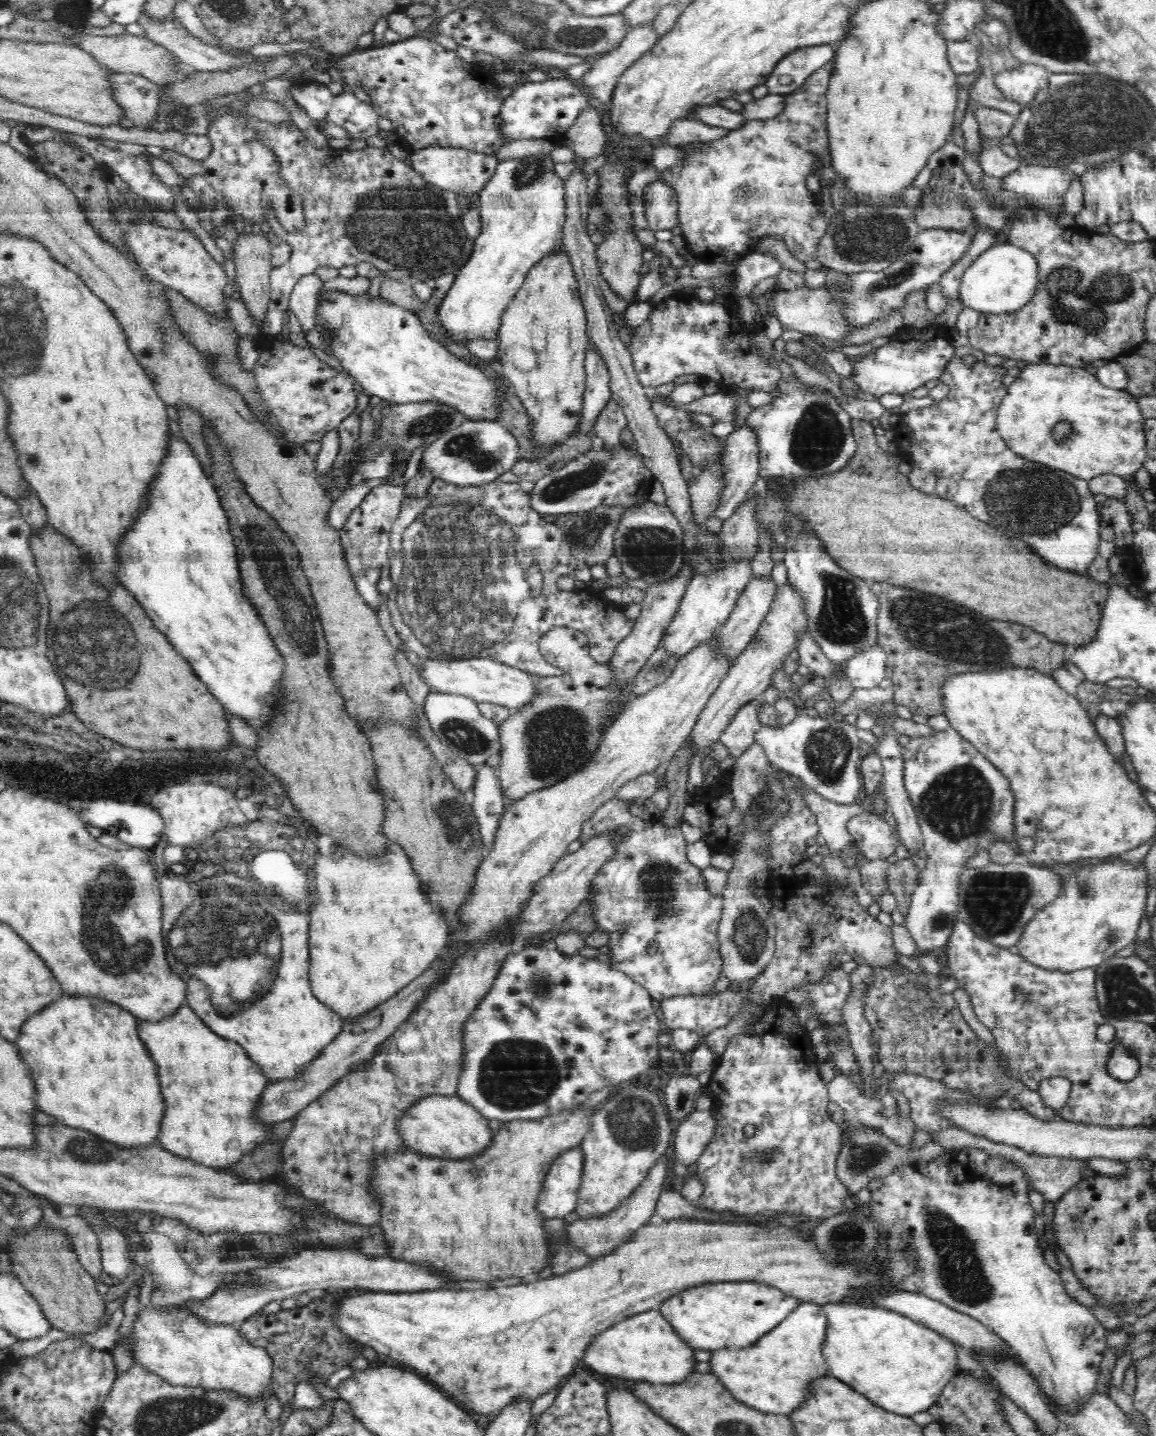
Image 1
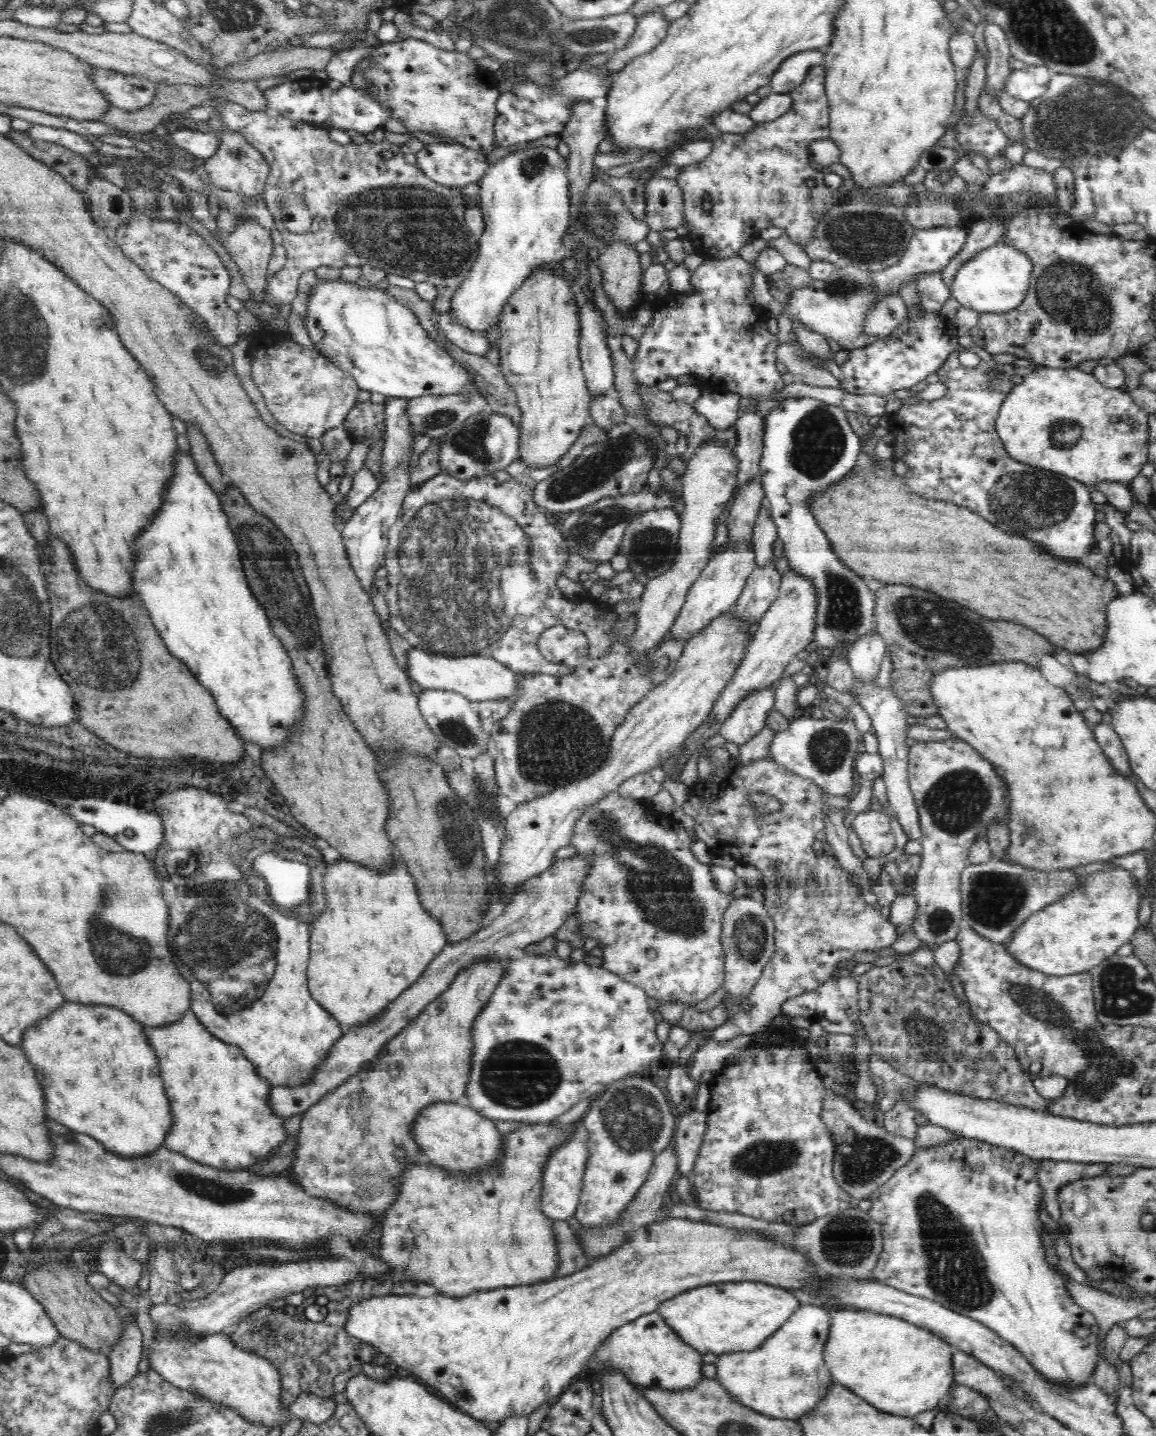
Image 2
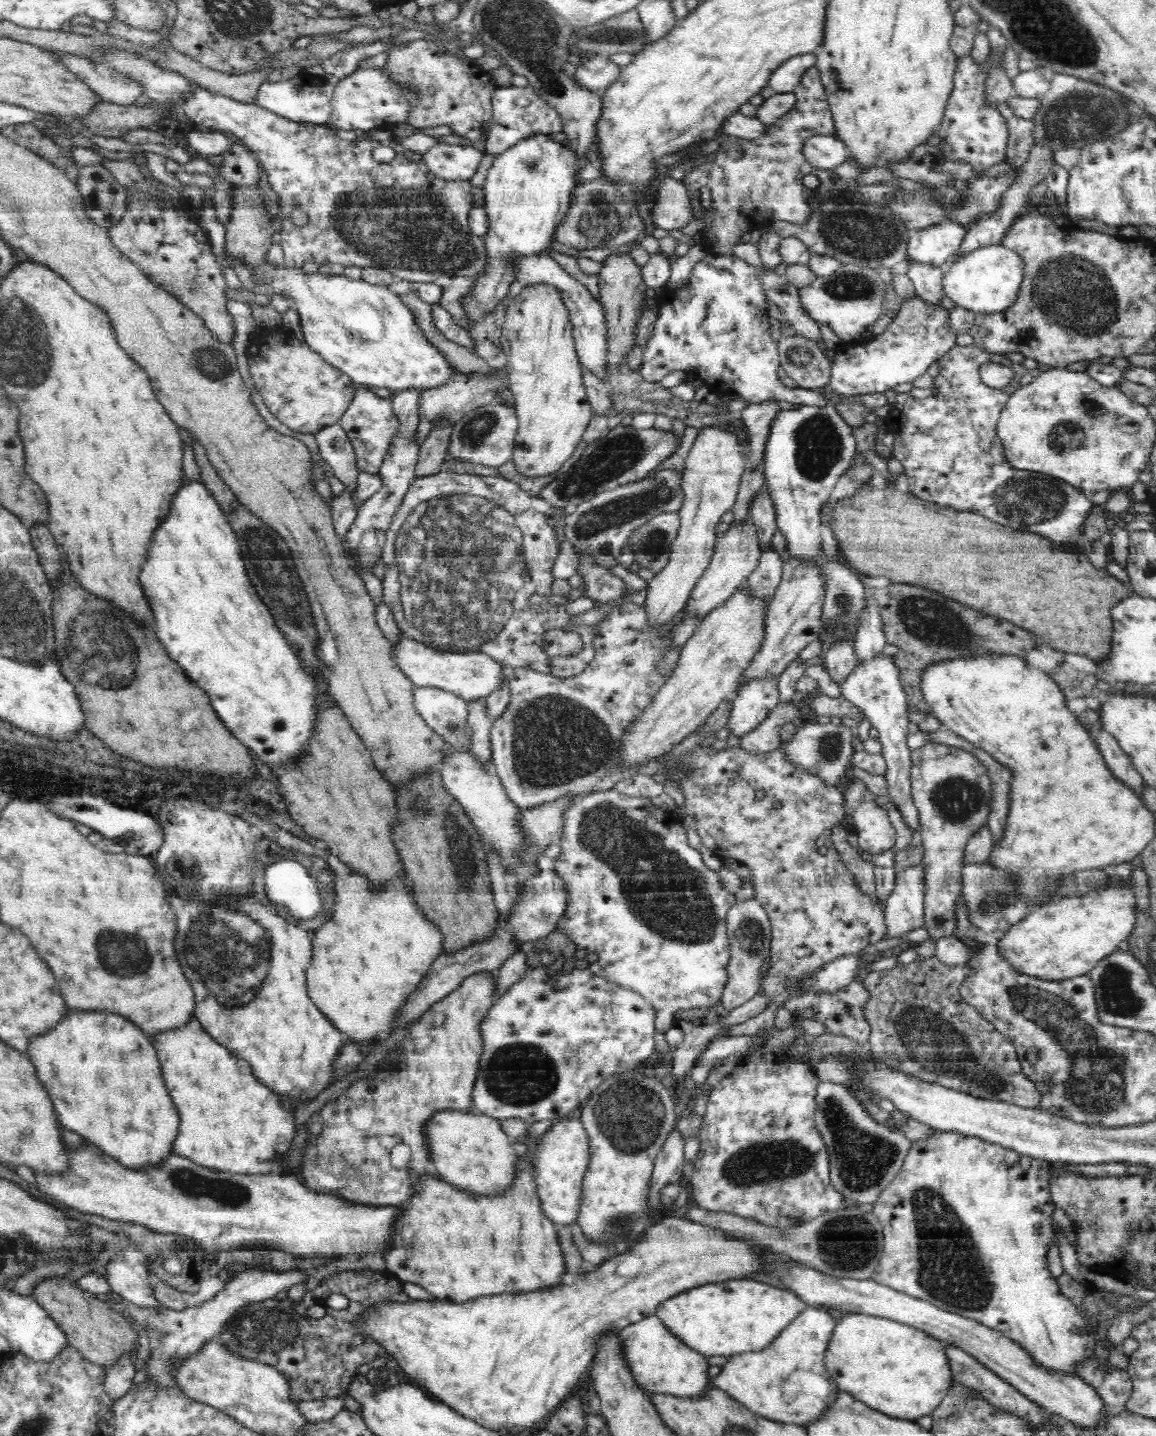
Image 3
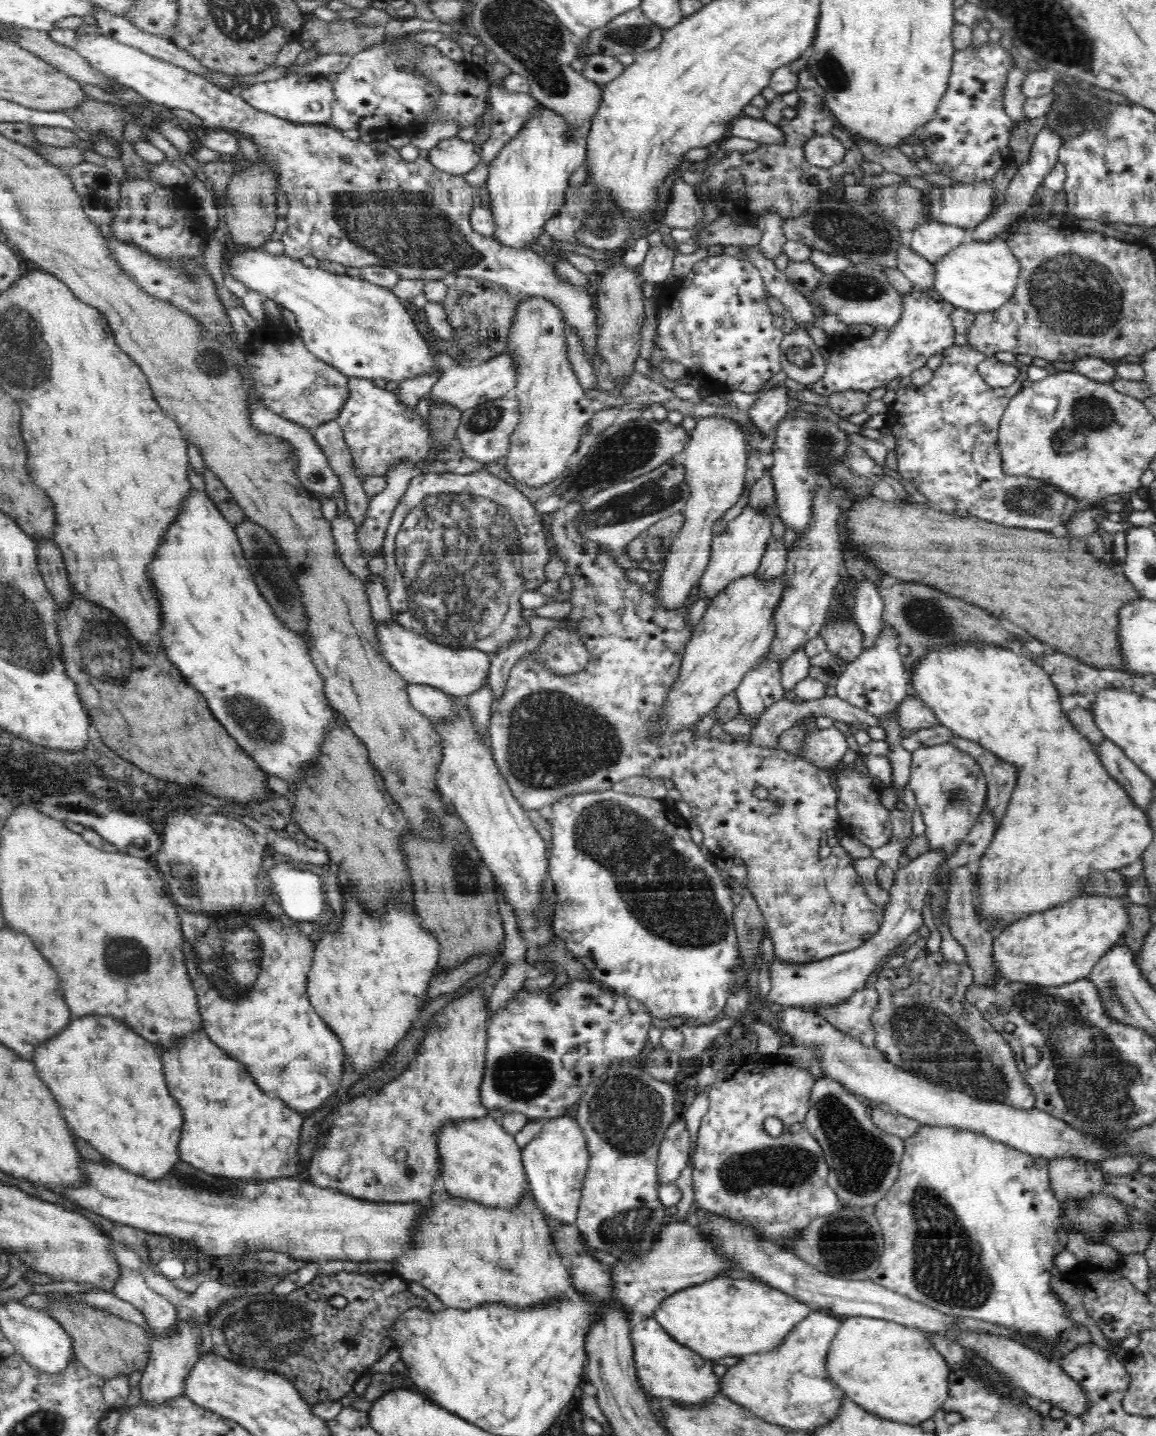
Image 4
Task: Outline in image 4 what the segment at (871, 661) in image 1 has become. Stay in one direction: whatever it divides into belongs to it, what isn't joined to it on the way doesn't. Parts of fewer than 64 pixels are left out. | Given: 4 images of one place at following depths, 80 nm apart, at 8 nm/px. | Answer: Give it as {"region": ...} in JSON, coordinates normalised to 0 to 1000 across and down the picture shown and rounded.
{"region":[[[746,404],[741,409],[740,422],[737,429],[747,442],[747,452],[757,449],[765,436],[764,419],[759,412],[760,408],[754,404]]]}

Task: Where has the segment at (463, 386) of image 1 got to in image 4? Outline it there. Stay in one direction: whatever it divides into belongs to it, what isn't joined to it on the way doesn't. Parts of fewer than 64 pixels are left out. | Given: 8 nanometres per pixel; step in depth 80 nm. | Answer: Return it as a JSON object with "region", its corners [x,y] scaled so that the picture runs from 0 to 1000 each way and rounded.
{"region":[[[199,174],[197,179],[195,180],[195,185],[198,187],[198,190],[202,193],[202,195],[211,197],[215,201],[228,205],[230,208],[237,209],[240,212],[242,212],[244,214],[252,216],[257,223],[258,228],[260,228],[260,233],[264,238],[266,243],[272,247],[277,251],[290,255],[296,260],[304,263],[315,263],[315,265],[337,265],[337,266],[349,266],[351,265],[356,265],[356,263],[363,263],[363,262],[372,262],[375,260],[375,256],[381,256],[377,249],[375,249],[373,242],[369,240],[369,238],[362,232],[362,227],[356,218],[352,216],[352,214],[346,210],[346,208],[339,204],[339,202],[327,199],[313,194],[312,193],[303,193],[302,192],[289,191],[282,189],[275,186],[265,186],[262,182],[253,181],[253,180],[246,178],[235,178],[229,174]]]}

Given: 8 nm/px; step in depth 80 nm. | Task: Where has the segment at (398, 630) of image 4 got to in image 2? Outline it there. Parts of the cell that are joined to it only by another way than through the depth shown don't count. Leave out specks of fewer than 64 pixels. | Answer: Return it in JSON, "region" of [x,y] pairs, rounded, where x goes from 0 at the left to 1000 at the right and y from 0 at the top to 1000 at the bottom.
{"region":[[[356,451],[352,454],[352,469],[358,475],[369,480],[390,481],[401,483],[412,491],[417,487],[441,486],[450,483],[450,468],[441,467],[425,457],[412,455],[404,458],[385,458],[371,455],[365,451]]]}

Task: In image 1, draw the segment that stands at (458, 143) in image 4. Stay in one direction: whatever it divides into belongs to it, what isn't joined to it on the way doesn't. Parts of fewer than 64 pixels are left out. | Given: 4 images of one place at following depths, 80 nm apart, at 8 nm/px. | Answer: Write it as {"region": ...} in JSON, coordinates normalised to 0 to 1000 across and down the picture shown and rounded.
{"region":[[[375,103],[370,105],[354,106],[356,116],[367,125],[380,130],[381,132],[397,135],[415,135],[416,132],[425,125],[432,115],[428,108],[421,108],[416,106],[408,106],[399,103]]]}

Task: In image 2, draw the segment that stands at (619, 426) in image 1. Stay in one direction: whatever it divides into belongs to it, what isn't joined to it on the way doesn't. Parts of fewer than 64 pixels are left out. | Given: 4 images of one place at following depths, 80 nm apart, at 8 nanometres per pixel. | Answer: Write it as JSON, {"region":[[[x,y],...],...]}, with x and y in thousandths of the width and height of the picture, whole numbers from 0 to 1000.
{"region":[[[531,267],[522,274],[511,279],[510,277],[510,288],[512,294],[521,297],[523,301],[528,301],[531,297],[538,295],[542,291],[542,286],[538,284],[535,272],[531,271]]]}

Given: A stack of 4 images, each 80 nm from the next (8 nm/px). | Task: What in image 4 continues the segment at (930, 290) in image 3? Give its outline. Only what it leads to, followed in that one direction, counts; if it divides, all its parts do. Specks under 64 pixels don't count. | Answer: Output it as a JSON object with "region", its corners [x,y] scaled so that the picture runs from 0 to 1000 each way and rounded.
{"region":[[[781,171],[776,174],[775,186],[781,189],[796,202],[808,201],[809,185],[801,182],[799,179],[793,178],[785,171]]]}

